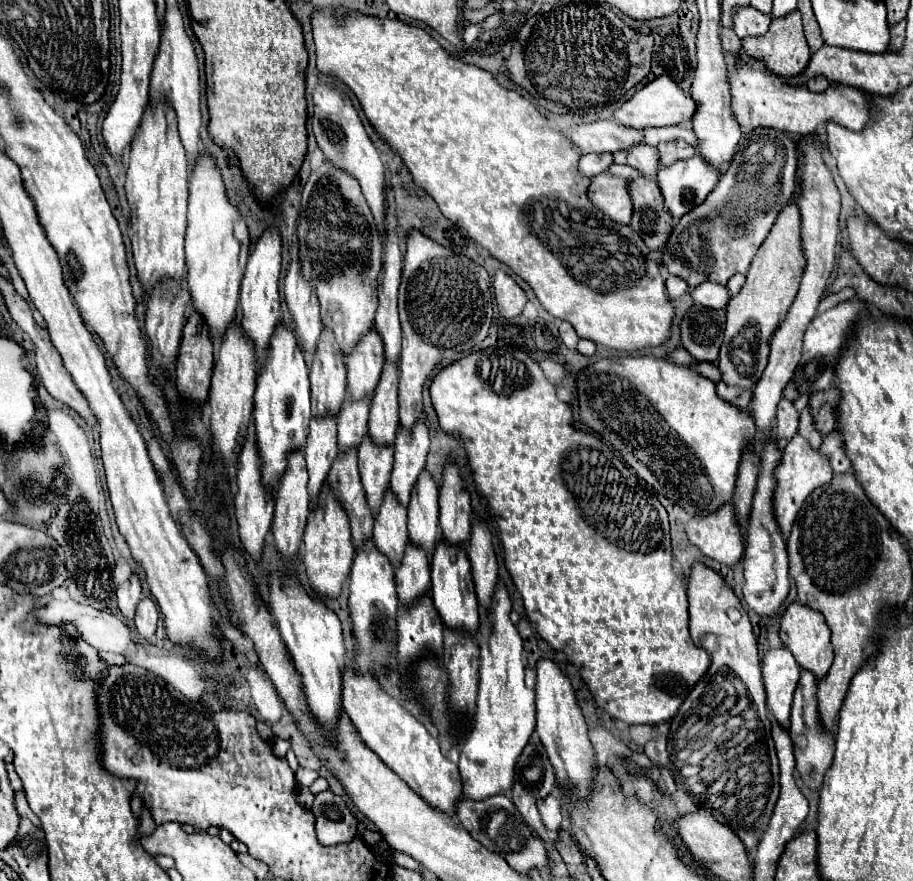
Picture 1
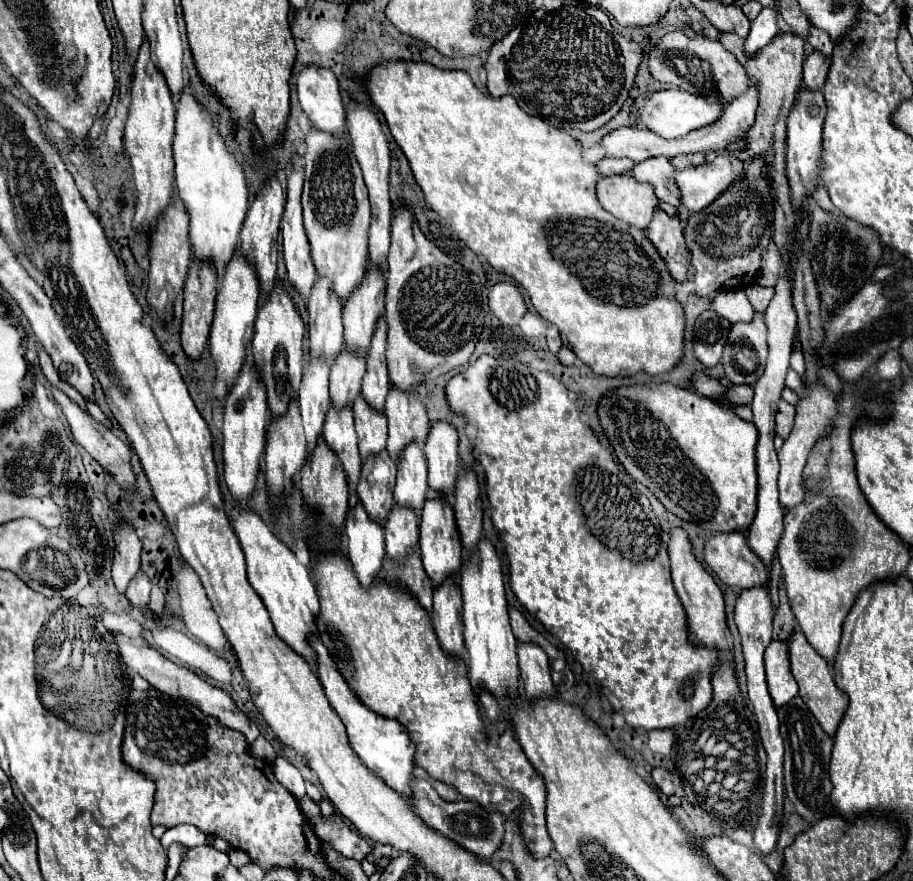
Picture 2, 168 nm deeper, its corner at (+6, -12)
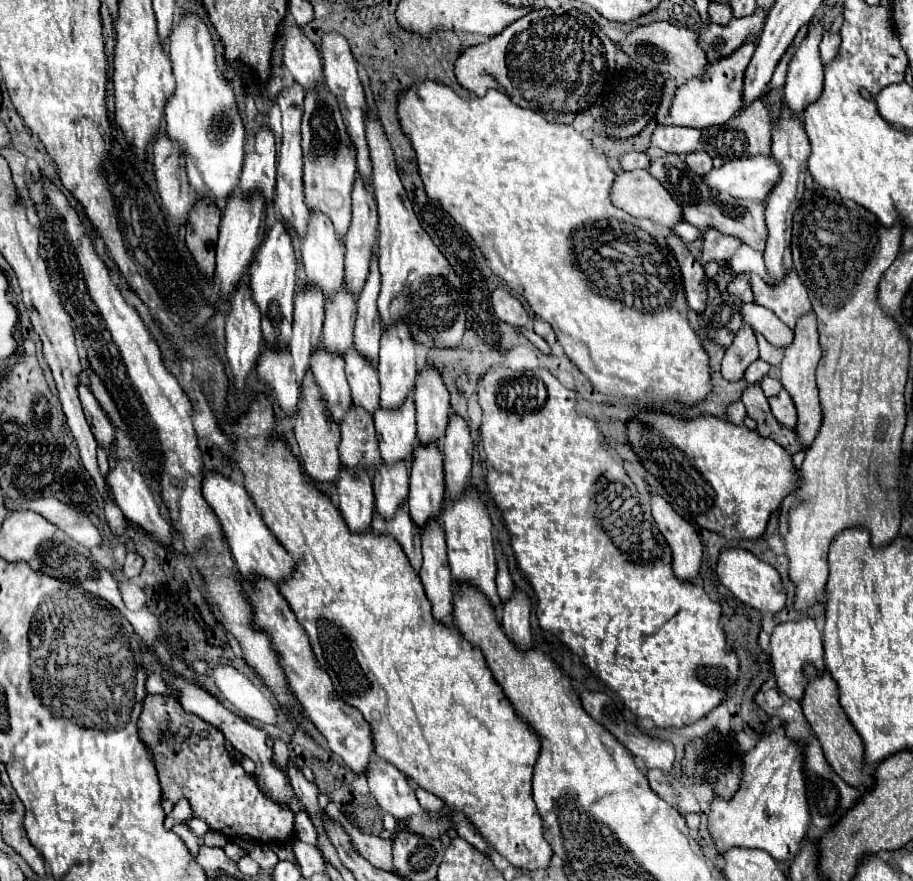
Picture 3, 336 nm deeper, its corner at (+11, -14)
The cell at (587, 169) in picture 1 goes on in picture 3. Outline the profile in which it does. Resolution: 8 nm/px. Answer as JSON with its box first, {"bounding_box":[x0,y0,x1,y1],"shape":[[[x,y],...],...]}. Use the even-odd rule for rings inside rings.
{"bounding_box":[618,152,650,170],"shape":[[[626,152],[618,160],[622,170],[634,170],[634,168],[646,168],[650,164],[648,156],[644,152]]]}

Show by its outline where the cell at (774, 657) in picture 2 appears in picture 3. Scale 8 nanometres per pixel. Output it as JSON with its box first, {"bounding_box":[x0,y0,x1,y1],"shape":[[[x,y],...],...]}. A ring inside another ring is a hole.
{"bounding_box":[770,620,824,700],"shape":[[[800,620],[800,622],[784,622],[778,624],[770,636],[770,656],[772,656],[772,668],[778,688],[794,700],[800,700],[804,694],[806,678],[802,674],[802,666],[806,662],[812,662],[818,670],[824,670],[824,650],[822,650],[822,634],[818,632],[814,620]]]}

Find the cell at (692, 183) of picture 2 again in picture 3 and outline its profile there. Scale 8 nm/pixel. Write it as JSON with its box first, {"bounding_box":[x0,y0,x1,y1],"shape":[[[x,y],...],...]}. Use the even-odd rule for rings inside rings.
{"bounding_box":[702,156,780,202],"shape":[[[756,156],[724,162],[720,168],[704,174],[702,180],[710,190],[730,194],[736,200],[762,202],[778,176],[780,170],[770,156]]]}

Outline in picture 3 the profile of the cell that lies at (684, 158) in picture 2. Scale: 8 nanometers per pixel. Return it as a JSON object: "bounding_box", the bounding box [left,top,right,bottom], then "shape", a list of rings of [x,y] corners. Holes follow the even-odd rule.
{"bounding_box":[684,152,712,174],"shape":[[[692,152],[684,158],[684,164],[688,166],[688,170],[696,172],[696,174],[706,174],[708,170],[712,170],[712,158],[706,152]]]}

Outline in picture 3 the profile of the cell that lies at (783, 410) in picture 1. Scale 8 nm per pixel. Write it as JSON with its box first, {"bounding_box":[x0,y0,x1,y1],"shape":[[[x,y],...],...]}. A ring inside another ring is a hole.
{"bounding_box":[770,390,796,428],"shape":[[[780,390],[778,396],[770,398],[770,410],[774,418],[784,426],[784,428],[794,428],[796,426],[796,412],[792,406],[792,400],[788,398],[786,390]]]}

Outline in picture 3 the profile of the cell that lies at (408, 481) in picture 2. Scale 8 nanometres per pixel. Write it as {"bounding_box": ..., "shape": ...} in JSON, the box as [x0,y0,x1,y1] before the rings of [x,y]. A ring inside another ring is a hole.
{"bounding_box":[374,398,416,466],"shape":[[[412,398],[404,402],[404,410],[400,410],[400,414],[384,414],[382,408],[376,410],[374,424],[382,460],[388,466],[398,462],[410,466],[416,448],[416,410]]]}

